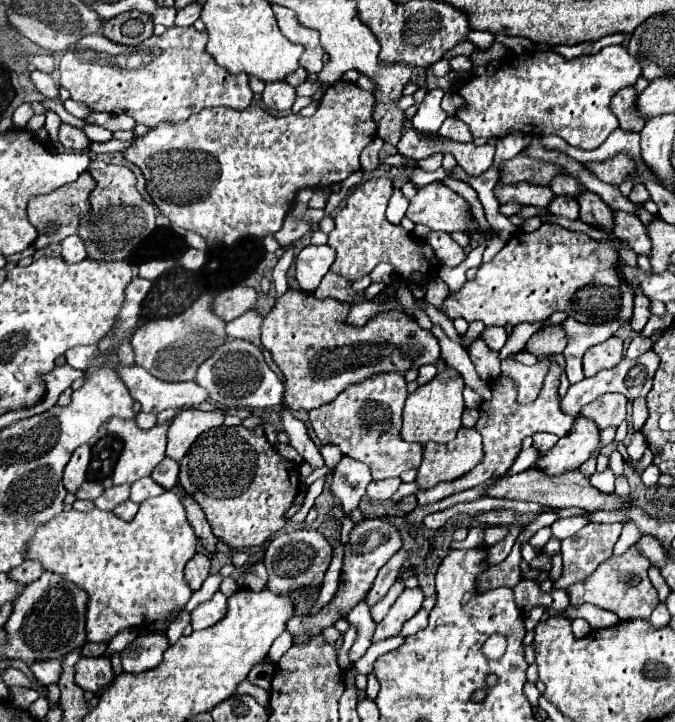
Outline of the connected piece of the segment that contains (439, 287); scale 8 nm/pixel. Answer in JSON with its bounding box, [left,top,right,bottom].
[425,277,448,308]

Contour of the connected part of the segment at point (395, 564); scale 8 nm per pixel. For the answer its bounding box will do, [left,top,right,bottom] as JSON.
[364,549,406,607]

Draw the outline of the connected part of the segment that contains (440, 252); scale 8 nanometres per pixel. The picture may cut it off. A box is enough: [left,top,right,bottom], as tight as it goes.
[428,231,464,267]

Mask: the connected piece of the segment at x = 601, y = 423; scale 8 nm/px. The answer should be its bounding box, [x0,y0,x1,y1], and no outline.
[580,393,628,429]

